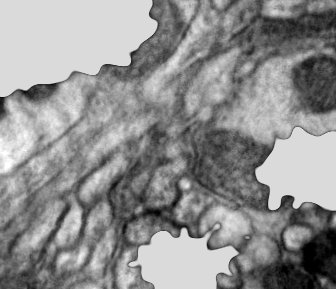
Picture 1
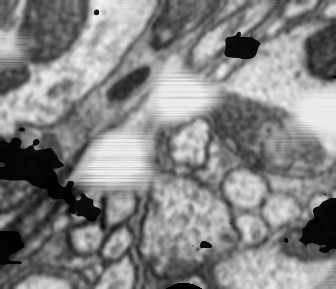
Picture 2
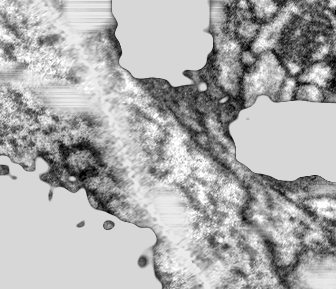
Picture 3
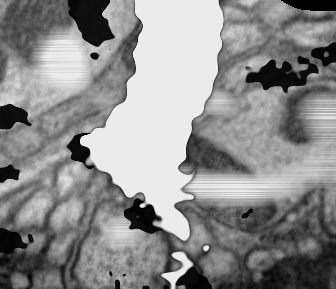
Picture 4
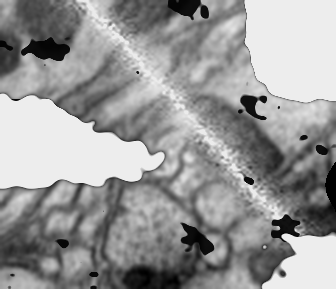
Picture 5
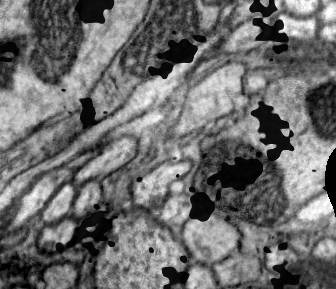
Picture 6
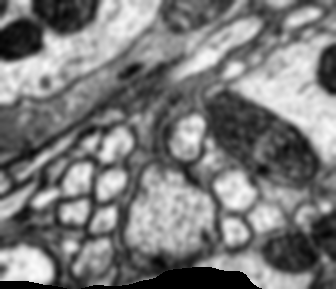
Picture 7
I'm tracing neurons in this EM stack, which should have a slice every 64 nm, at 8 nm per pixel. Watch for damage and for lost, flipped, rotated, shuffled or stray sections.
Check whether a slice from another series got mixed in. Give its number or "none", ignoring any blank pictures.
3

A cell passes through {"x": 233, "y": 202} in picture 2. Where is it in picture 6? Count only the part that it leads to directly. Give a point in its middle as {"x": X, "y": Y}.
{"x": 209, "y": 238}

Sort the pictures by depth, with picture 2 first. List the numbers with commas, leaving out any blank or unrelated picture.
2, 7, 4, 5, 1, 6

